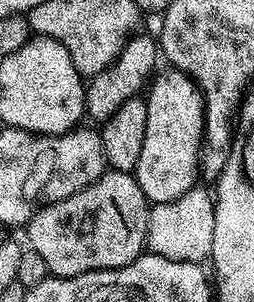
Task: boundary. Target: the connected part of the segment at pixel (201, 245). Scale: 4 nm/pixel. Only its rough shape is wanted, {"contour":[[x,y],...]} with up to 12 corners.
{"contour":[[196,185],[154,204],[145,247],[202,264],[213,249],[215,201]]}

